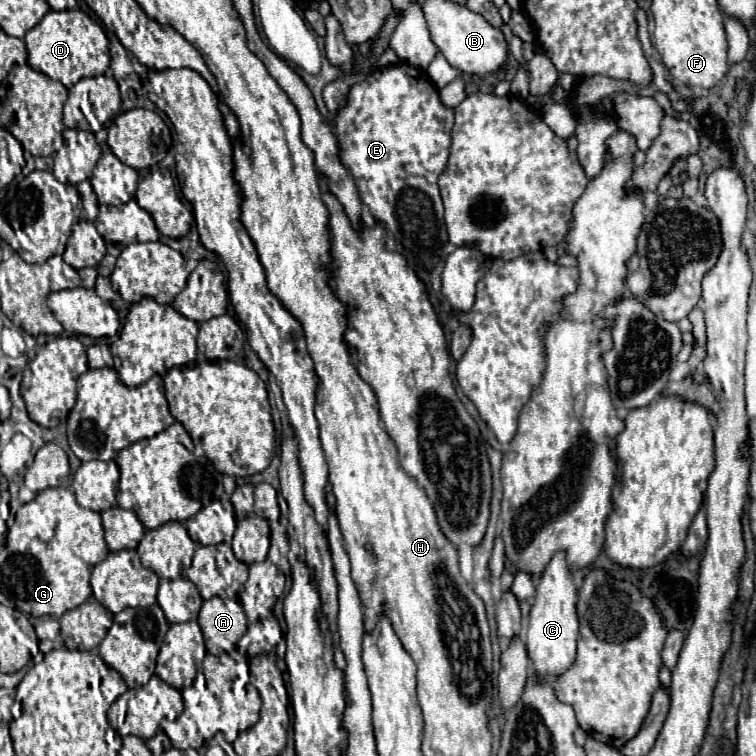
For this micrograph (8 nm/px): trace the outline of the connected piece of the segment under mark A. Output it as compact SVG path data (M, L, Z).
M210 598L202 604L200 608L200 614L198 614L198 624L200 624L200 630L204 634L204 642L206 642L206 650L214 656L222 654L222 652L230 652L236 648L238 640L246 634L246 616L244 616L244 610L237 599L222 599L222 598Z

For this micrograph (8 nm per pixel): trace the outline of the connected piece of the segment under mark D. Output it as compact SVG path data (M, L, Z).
M50 10L24 38L34 70L72 88L80 78L100 76L110 66L110 42L98 22L80 10Z

